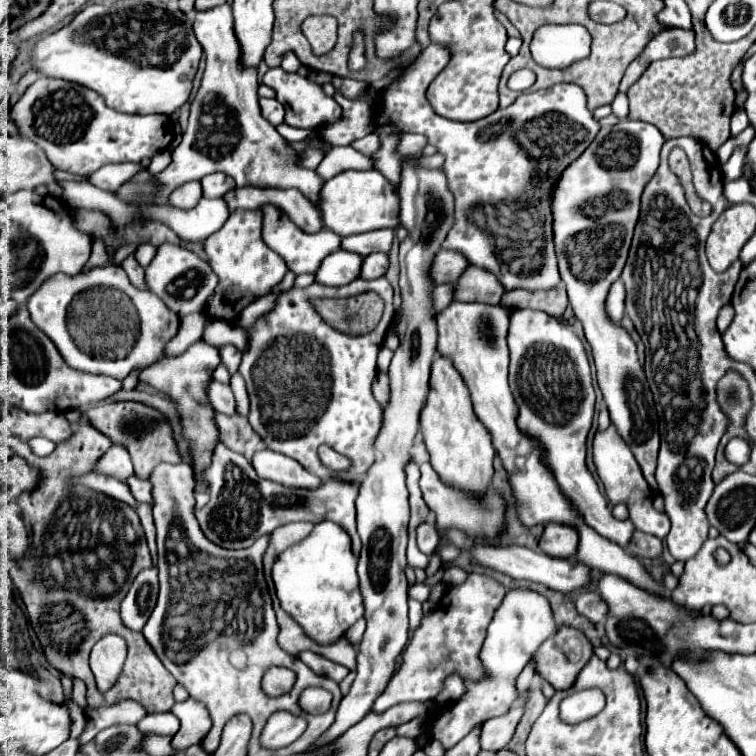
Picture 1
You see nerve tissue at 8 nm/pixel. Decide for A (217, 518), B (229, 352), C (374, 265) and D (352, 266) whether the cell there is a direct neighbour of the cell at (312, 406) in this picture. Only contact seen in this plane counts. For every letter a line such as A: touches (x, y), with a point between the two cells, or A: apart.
A: touches (342, 478)
B: touches (240, 361)
C: touches (371, 279)
D: touches (335, 285)

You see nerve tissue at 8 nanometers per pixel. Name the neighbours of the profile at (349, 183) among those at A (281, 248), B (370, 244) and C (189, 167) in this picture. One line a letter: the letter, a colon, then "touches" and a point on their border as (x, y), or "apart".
A: touches (333, 231)
B: touches (367, 231)
C: touches (320, 193)

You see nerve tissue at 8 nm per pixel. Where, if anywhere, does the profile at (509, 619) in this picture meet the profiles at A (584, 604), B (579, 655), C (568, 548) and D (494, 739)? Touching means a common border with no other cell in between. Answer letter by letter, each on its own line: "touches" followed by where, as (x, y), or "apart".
A: apart
B: touches (543, 641)
C: apart
D: touches (498, 715)

